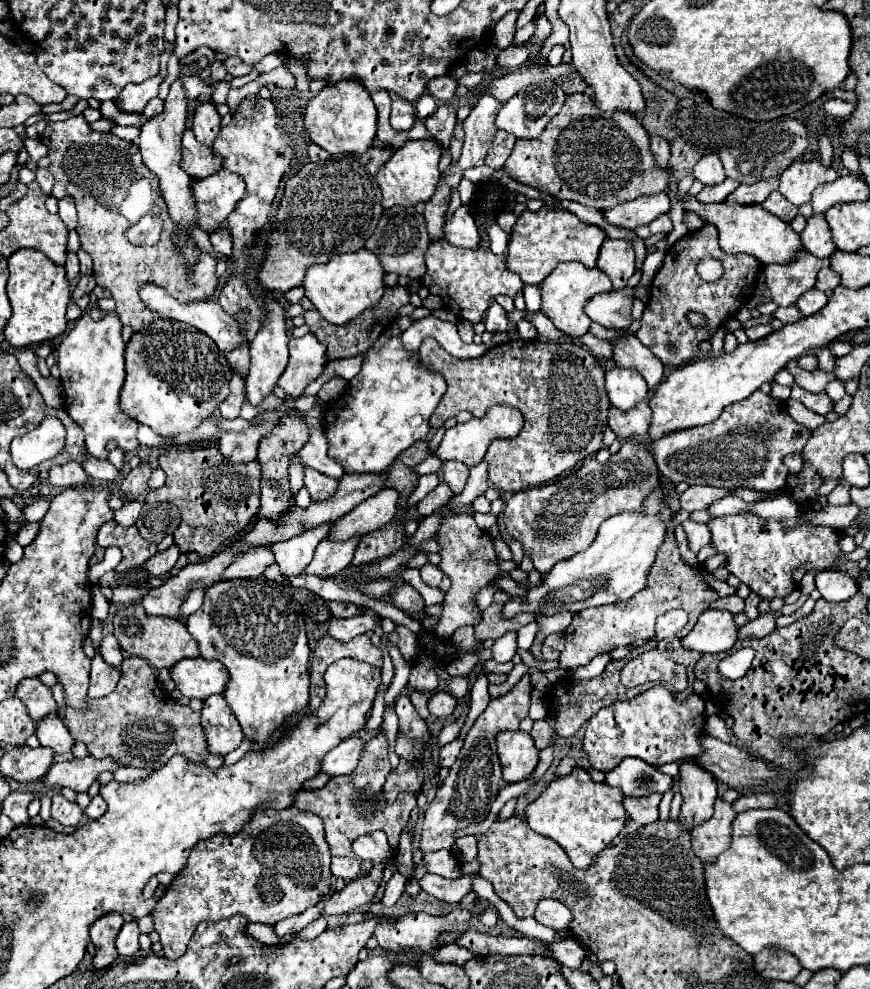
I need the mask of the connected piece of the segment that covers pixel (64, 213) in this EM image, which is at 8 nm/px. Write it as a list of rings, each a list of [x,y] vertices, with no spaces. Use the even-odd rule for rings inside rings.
[[[64,197],[64,199],[58,201],[58,215],[66,223],[68,229],[76,229],[78,217],[76,217],[76,207],[74,207],[72,197]]]

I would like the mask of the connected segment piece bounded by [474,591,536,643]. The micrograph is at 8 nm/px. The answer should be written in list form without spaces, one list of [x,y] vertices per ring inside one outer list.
[[[496,591],[494,593],[494,601],[492,605],[482,613],[482,621],[474,627],[474,635],[476,635],[476,641],[484,643],[486,639],[498,639],[502,637],[504,633],[508,631],[518,631],[520,627],[524,627],[526,623],[534,621],[536,617],[514,617],[512,621],[500,617],[502,613],[502,607],[504,607],[504,601],[508,601],[508,593],[506,591]]]

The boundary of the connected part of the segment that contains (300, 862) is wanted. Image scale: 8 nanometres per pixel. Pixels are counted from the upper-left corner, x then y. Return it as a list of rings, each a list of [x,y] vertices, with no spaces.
[[[288,807],[282,811],[260,809],[236,835],[216,833],[206,841],[198,841],[190,853],[186,871],[182,871],[182,877],[180,875],[174,877],[174,881],[170,883],[170,887],[156,903],[150,915],[154,917],[154,929],[160,935],[164,955],[176,959],[184,955],[184,949],[198,923],[222,921],[240,913],[248,919],[248,923],[274,925],[276,921],[302,913],[306,907],[322,901],[330,891],[330,881],[332,881],[330,851],[328,843],[324,841],[322,819],[314,813],[300,811],[296,807]]]

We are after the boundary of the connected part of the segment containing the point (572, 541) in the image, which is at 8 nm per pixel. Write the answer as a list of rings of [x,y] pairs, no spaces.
[[[622,441],[620,451],[604,465],[592,457],[564,479],[514,493],[502,511],[502,523],[506,531],[524,545],[524,551],[530,553],[532,559],[540,559],[540,573],[548,573],[556,561],[584,551],[596,537],[602,521],[622,511],[642,509],[644,497],[658,487],[660,473],[648,449],[638,441]]]

